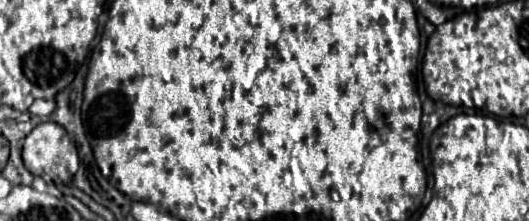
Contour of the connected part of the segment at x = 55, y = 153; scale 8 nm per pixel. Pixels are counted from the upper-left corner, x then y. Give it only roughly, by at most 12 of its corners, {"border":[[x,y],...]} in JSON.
{"border":[[38,123],[24,139],[32,175],[72,183],[78,151],[58,123]]}

